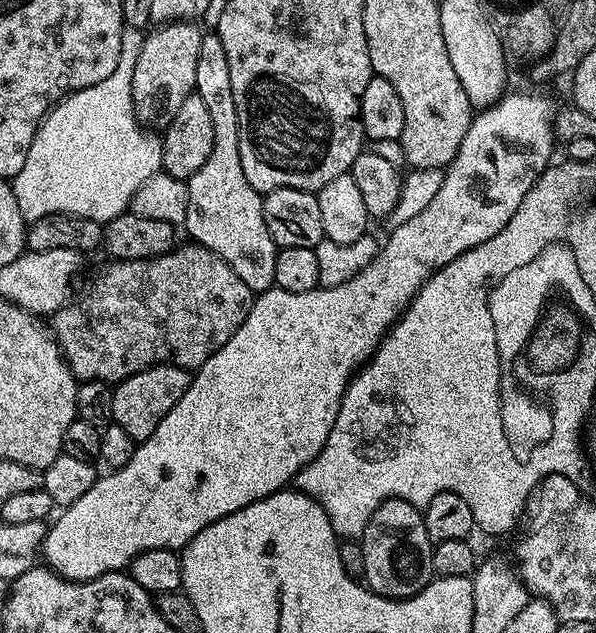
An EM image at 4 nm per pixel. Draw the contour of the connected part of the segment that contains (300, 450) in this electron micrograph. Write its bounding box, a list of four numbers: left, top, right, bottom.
[42,91,557,583]

